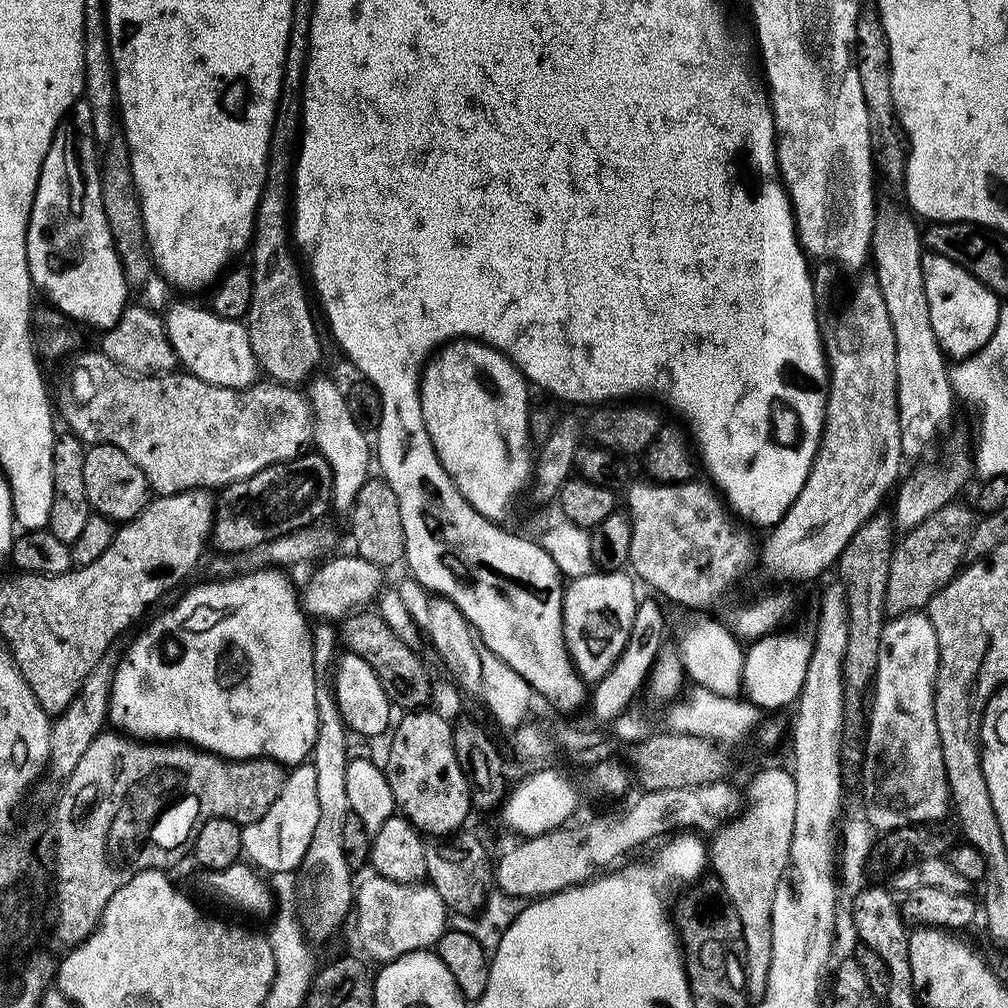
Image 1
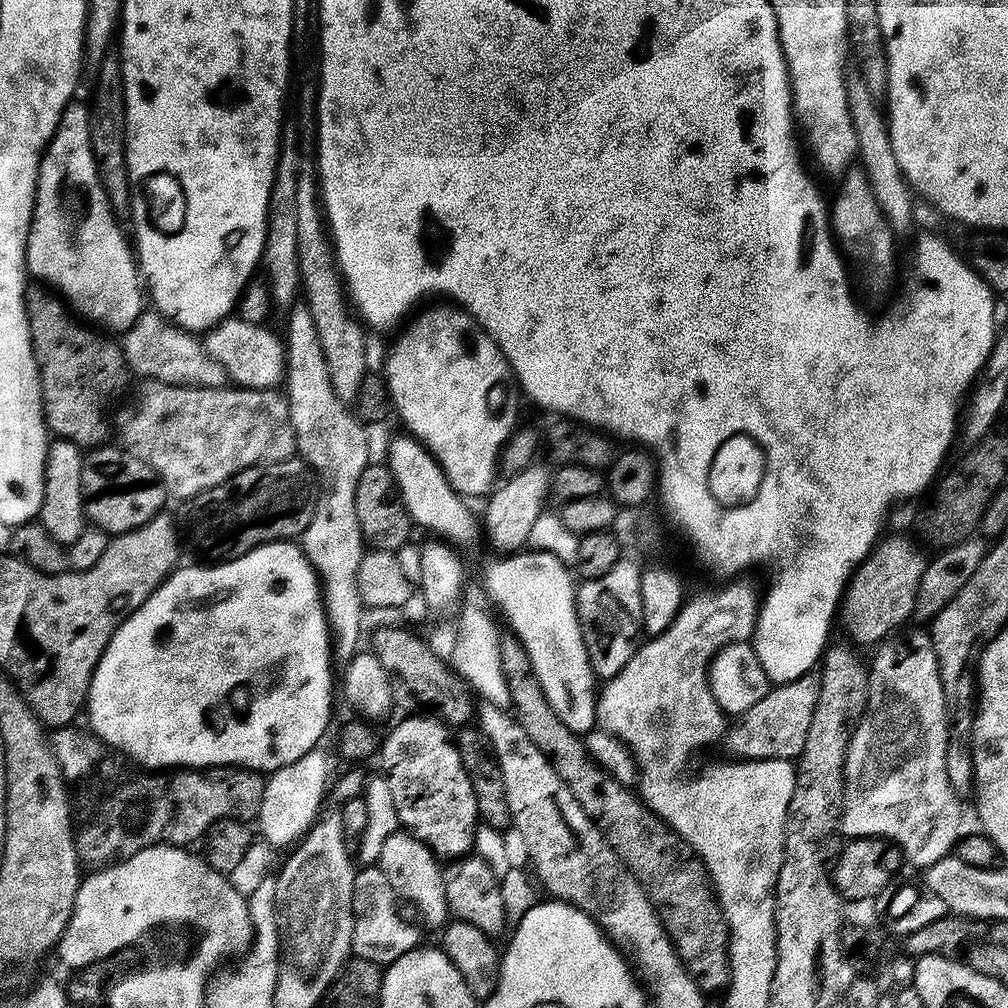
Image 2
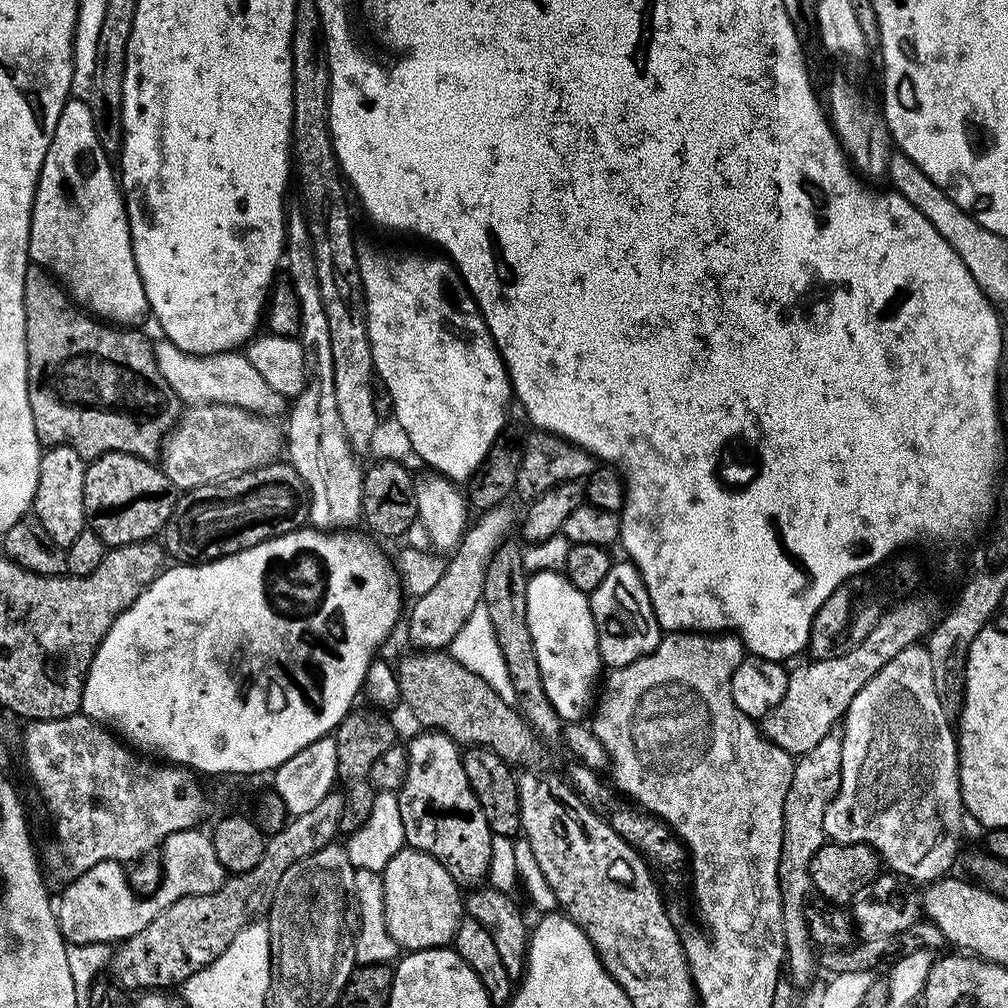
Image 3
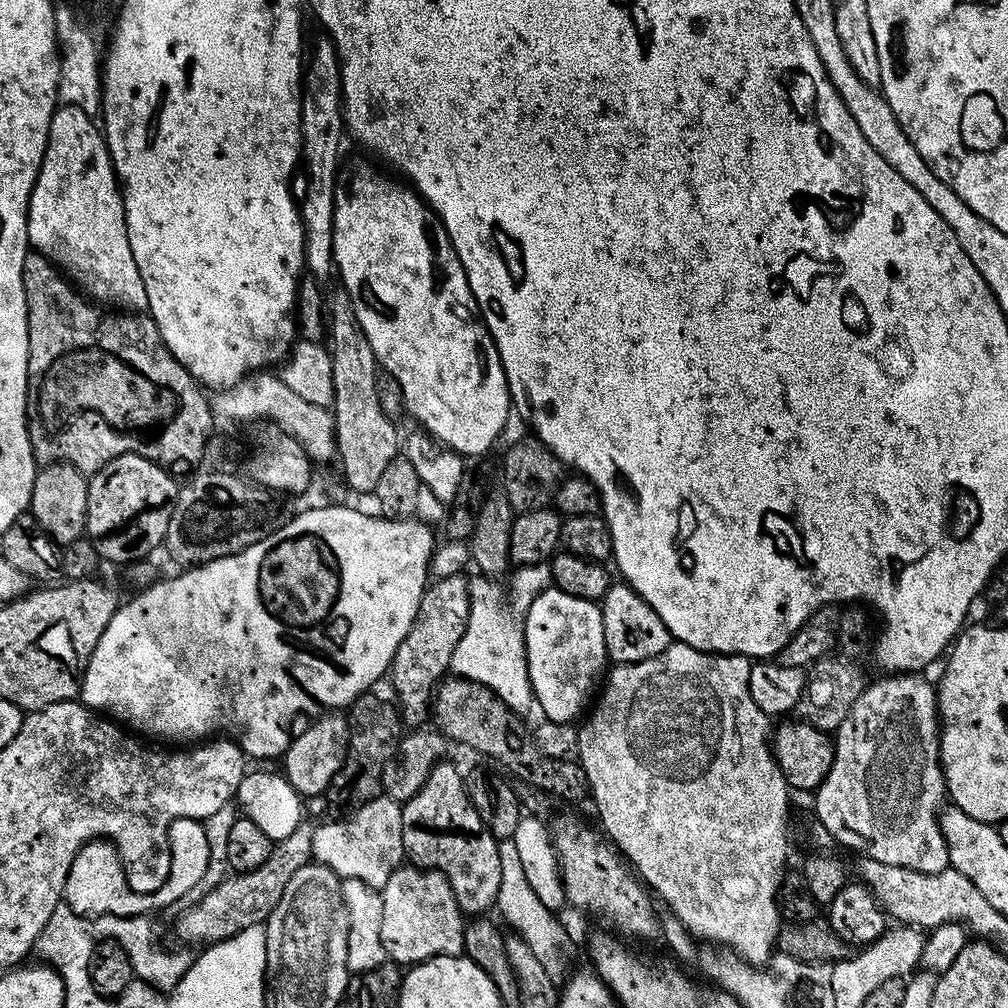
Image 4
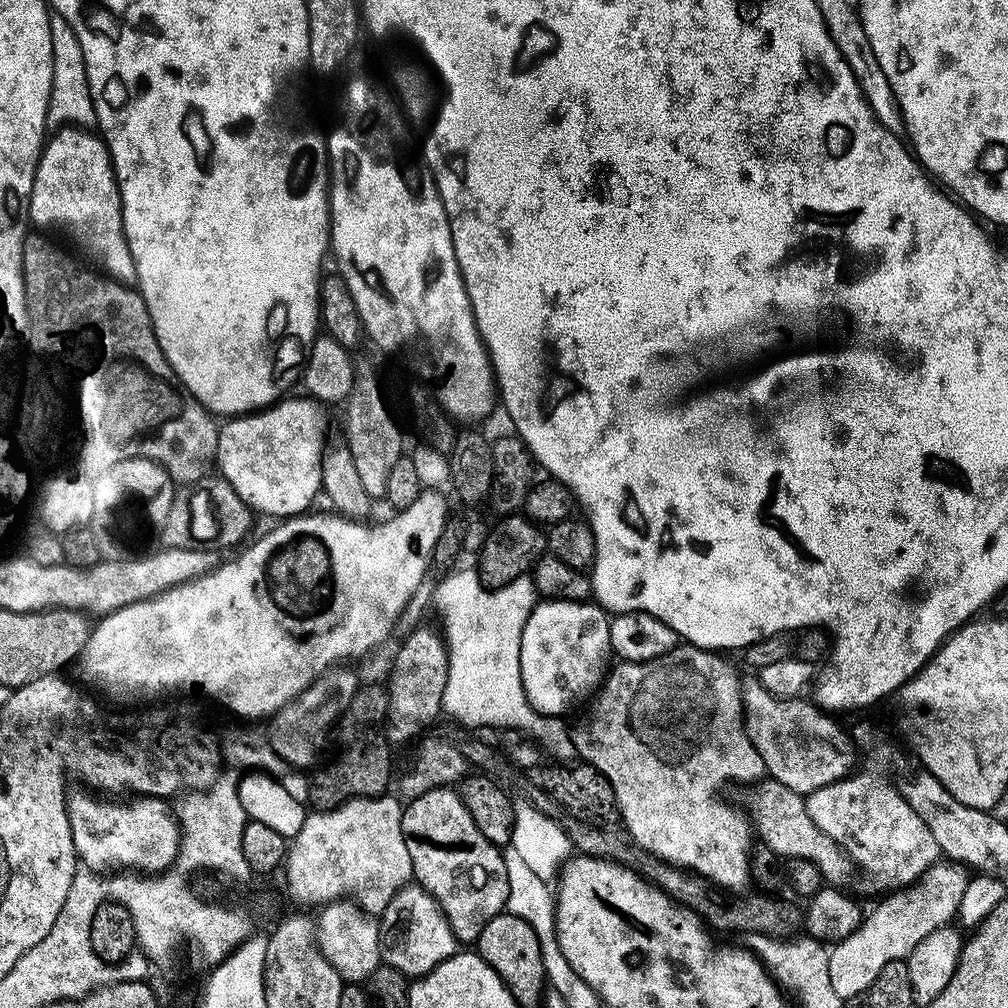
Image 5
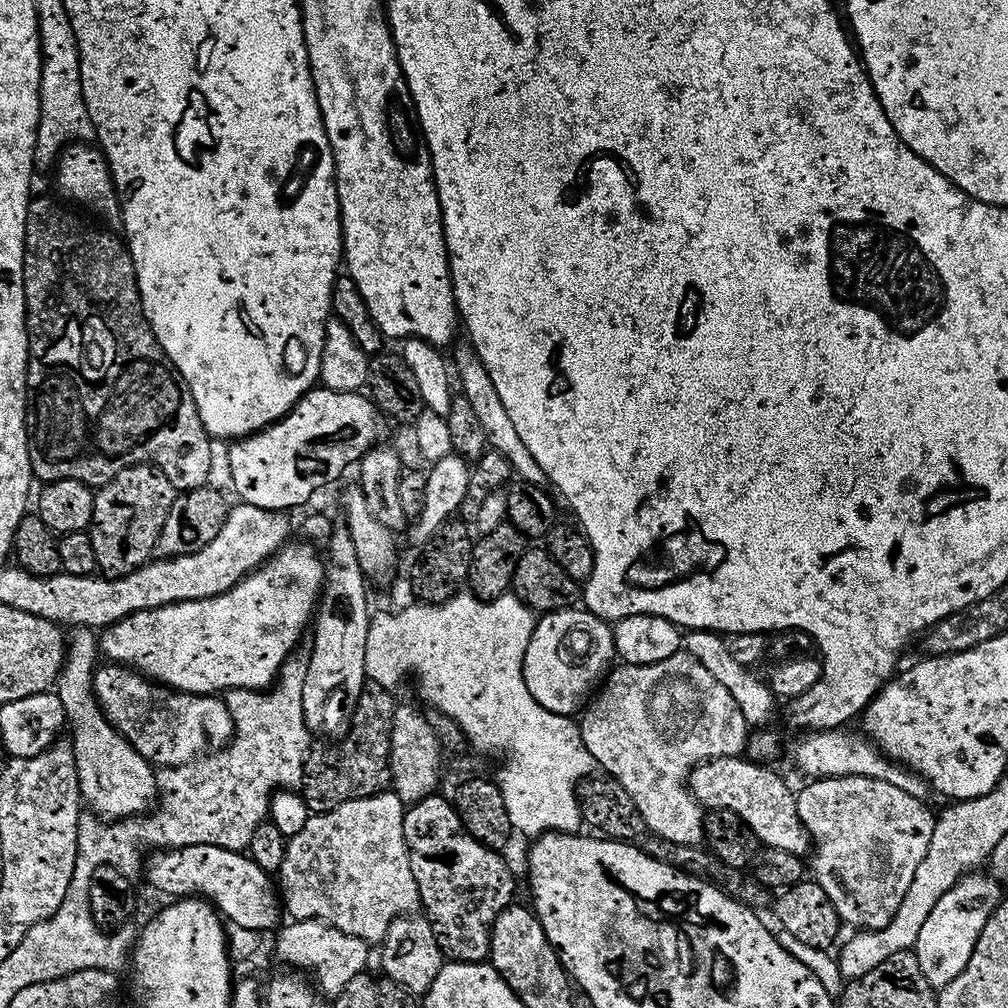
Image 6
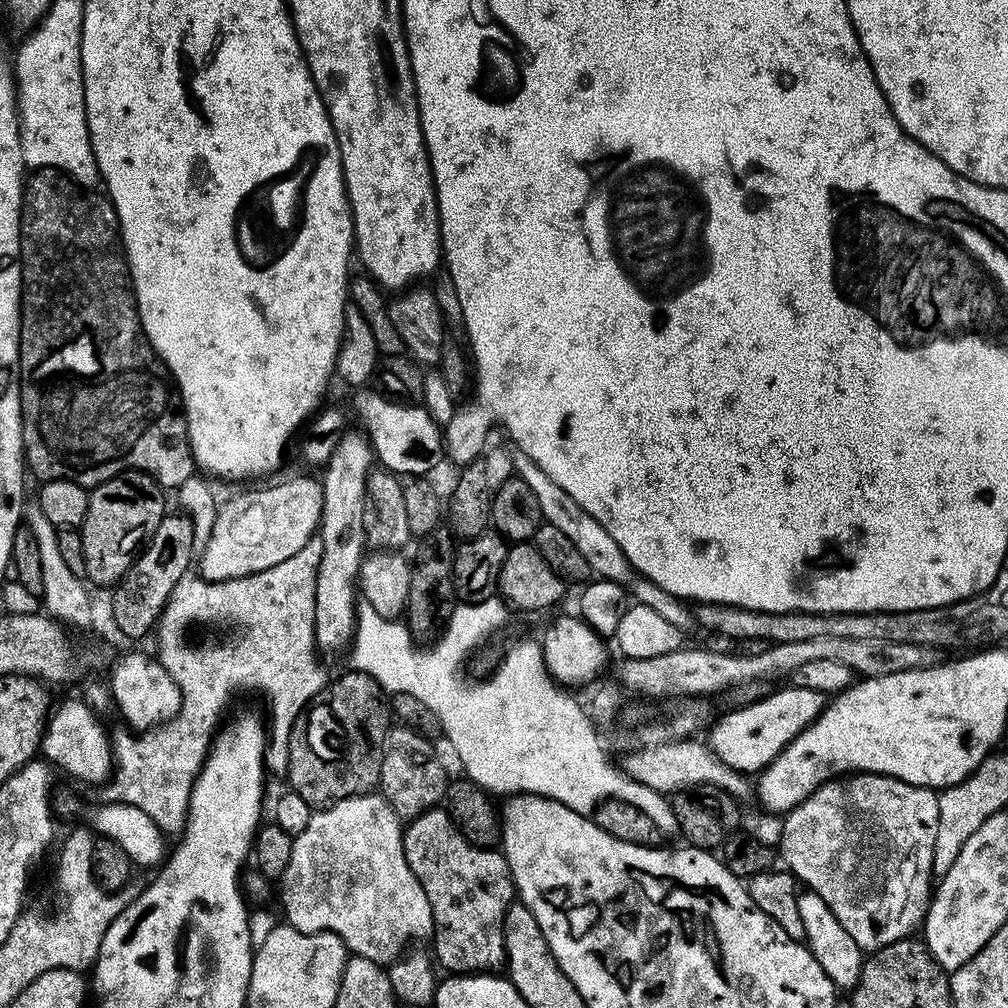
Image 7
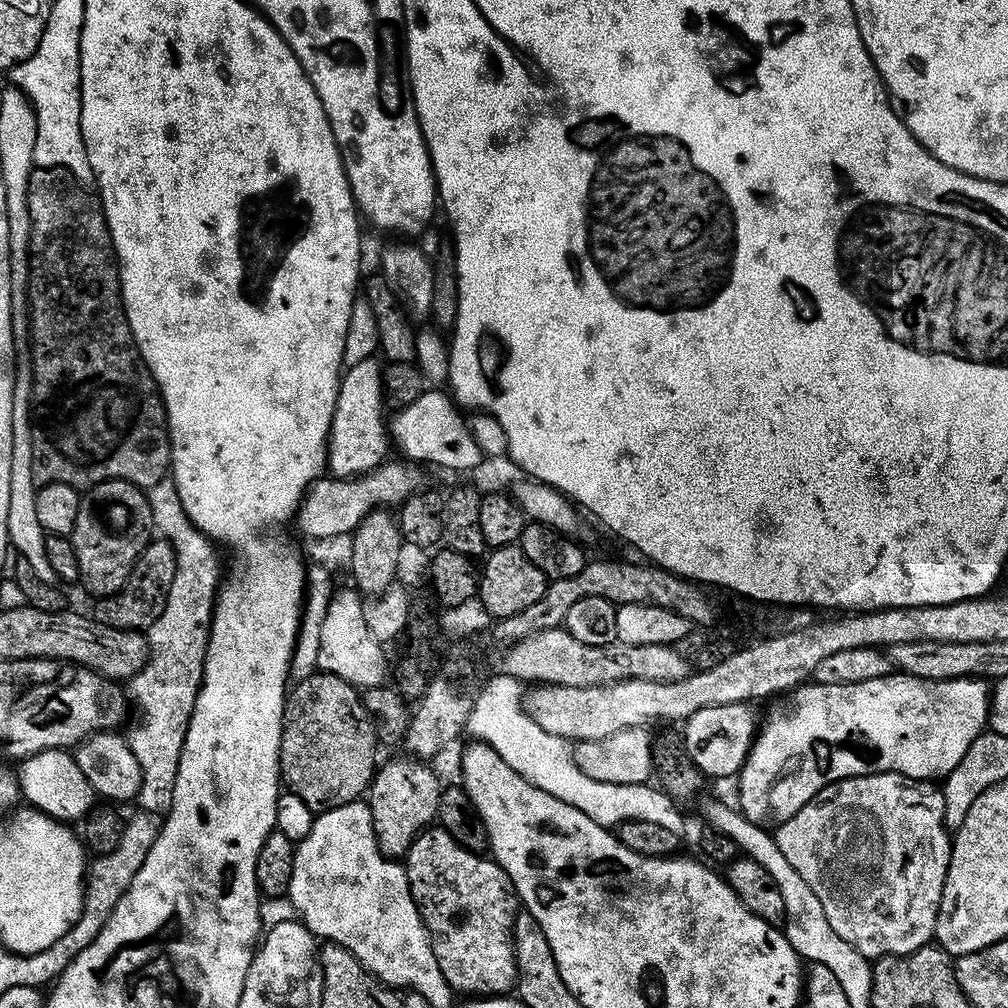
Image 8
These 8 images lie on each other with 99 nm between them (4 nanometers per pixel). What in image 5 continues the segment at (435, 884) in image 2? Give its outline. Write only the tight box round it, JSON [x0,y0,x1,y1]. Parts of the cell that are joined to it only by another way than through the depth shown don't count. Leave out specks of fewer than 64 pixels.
[378,882,458,978]

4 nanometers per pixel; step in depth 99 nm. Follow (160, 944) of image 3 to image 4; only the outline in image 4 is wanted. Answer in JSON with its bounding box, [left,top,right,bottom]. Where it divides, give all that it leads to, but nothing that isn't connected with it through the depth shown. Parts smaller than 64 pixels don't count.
[178,822,315,944]

